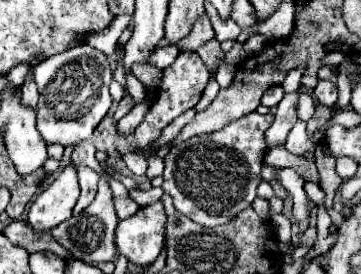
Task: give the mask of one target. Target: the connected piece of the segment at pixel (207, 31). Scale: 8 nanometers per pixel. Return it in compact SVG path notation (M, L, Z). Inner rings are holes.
M201 16L193 26L191 26L191 32L187 38L179 40L179 44L175 44L179 50L189 50L189 52L195 52L201 44L205 44L207 40L211 40L215 36L213 32L213 26L209 22L209 16Z

